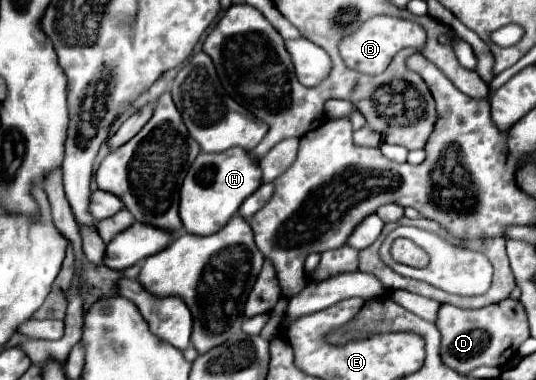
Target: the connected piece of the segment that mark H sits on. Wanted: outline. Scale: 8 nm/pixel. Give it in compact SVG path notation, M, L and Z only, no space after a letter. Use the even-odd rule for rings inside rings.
M230 148L220 154L200 154L180 186L180 218L184 230L196 236L218 232L240 208L240 204L260 186L260 166L254 164L246 150Z

